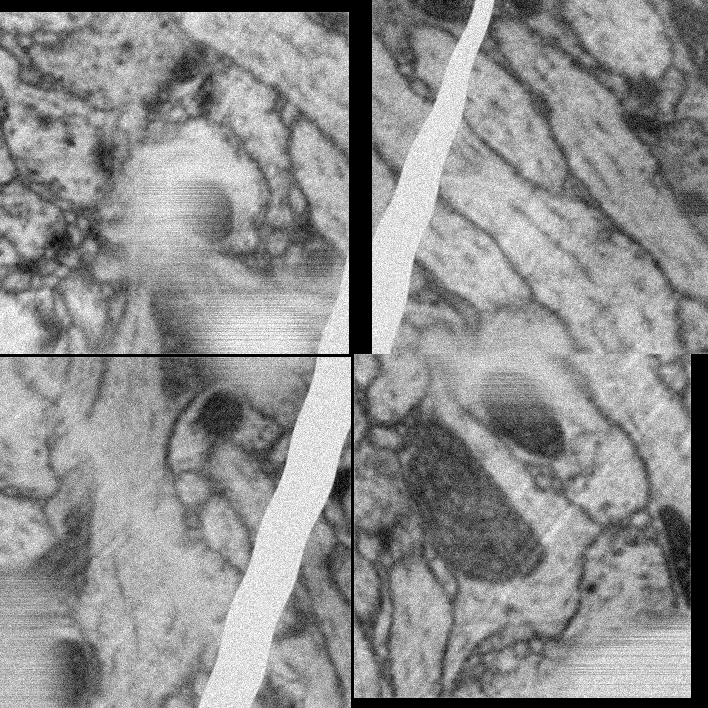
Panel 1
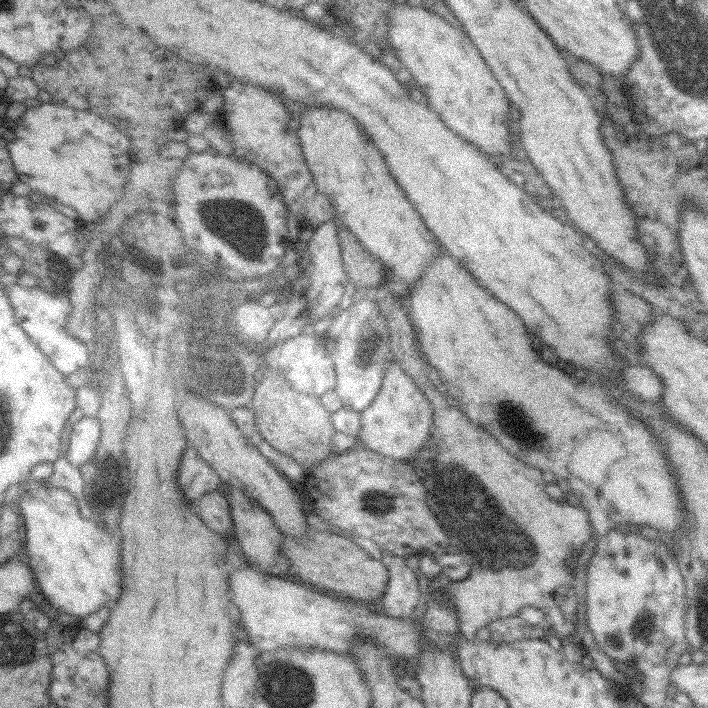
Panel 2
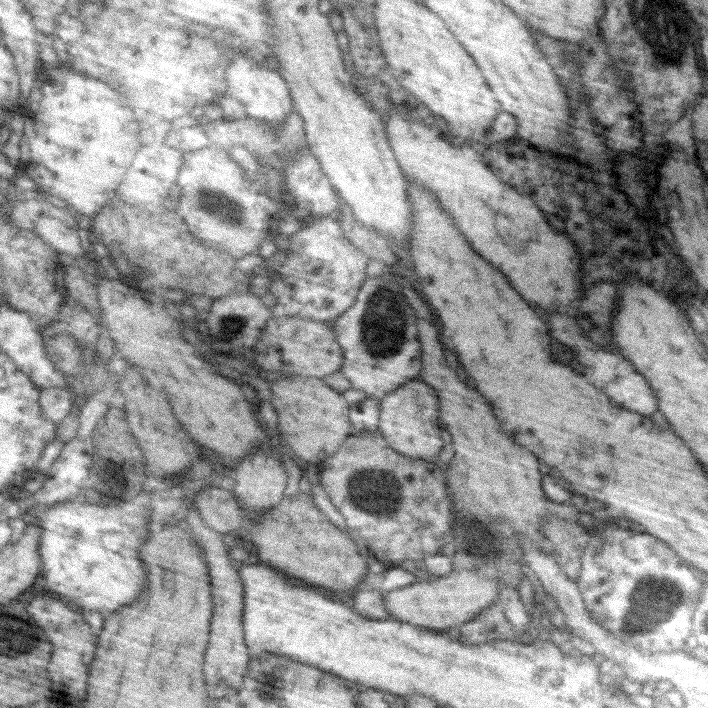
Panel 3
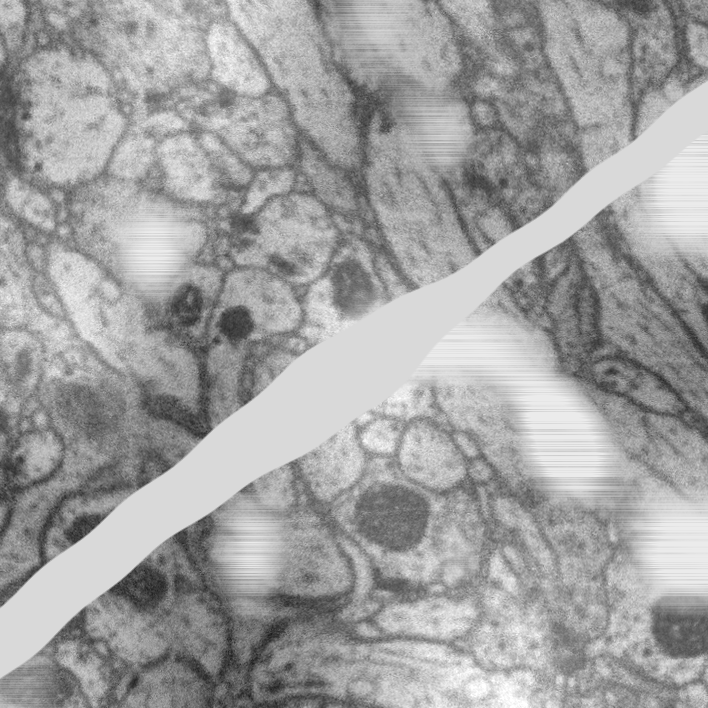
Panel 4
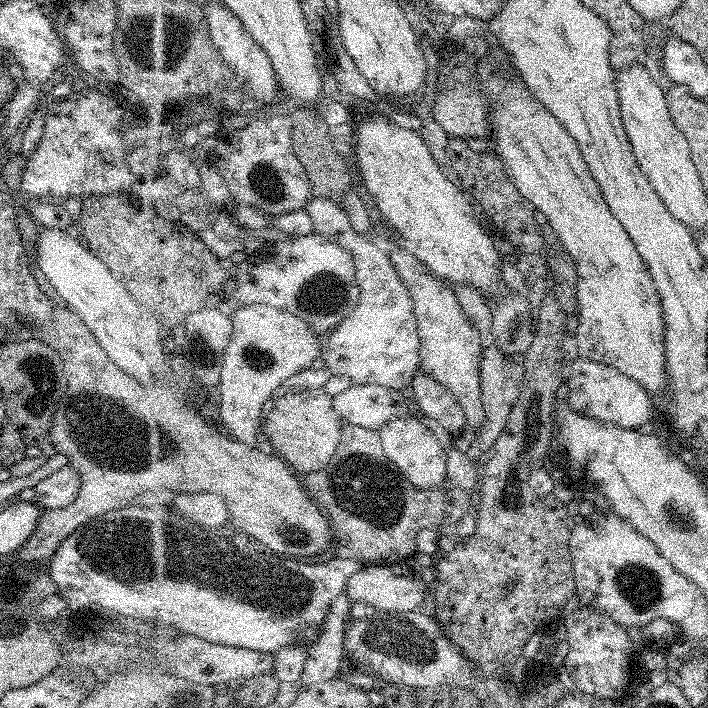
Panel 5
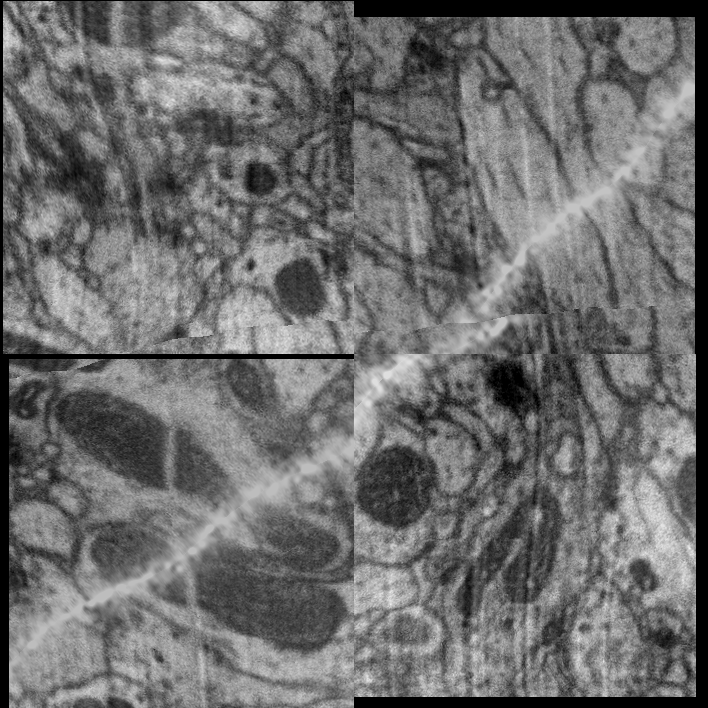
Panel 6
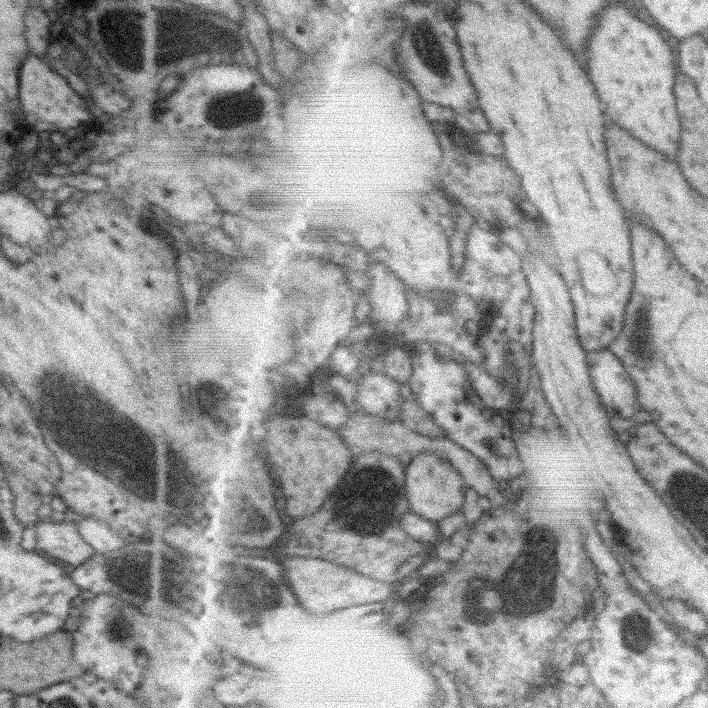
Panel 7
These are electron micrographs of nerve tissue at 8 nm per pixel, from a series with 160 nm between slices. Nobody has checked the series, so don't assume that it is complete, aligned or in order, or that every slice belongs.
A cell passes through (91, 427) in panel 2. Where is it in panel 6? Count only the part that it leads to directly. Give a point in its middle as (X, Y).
(68, 497)

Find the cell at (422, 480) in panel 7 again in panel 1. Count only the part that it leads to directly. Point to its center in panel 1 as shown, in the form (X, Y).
(405, 379)

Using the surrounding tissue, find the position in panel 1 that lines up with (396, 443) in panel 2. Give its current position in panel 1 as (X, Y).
(391, 415)

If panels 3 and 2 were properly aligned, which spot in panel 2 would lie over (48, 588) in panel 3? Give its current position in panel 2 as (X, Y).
(51, 594)

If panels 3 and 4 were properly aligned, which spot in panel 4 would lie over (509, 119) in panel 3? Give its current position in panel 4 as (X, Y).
(497, 102)

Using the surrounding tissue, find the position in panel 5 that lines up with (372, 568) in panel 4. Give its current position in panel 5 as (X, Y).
(364, 538)

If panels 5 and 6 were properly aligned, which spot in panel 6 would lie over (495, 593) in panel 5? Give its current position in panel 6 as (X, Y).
(513, 582)

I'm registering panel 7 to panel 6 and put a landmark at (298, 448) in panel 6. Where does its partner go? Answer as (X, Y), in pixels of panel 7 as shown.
(256, 429)

